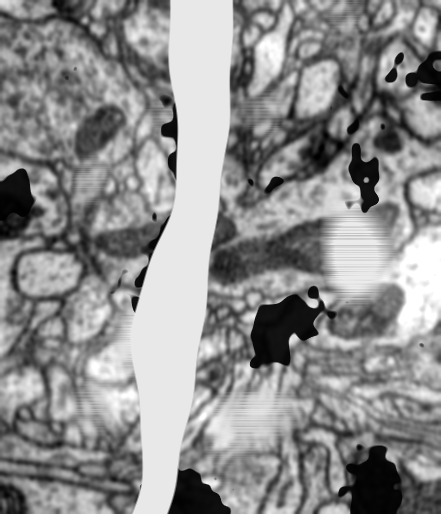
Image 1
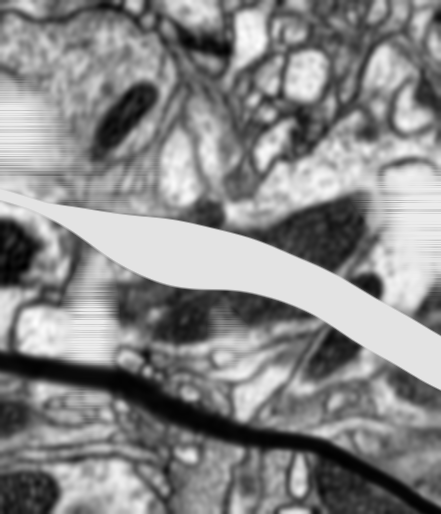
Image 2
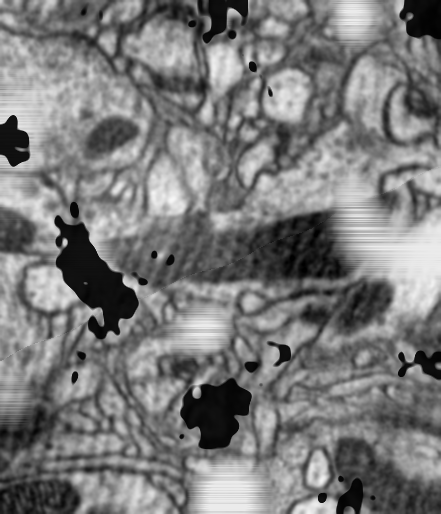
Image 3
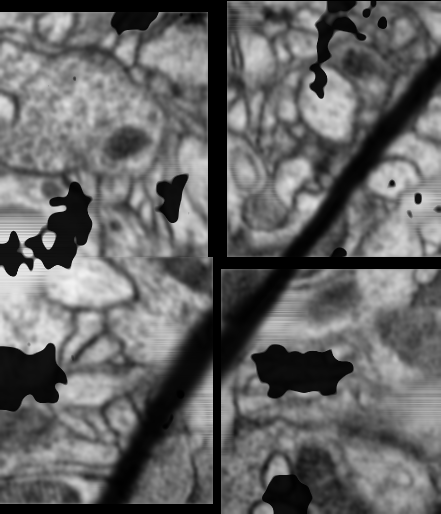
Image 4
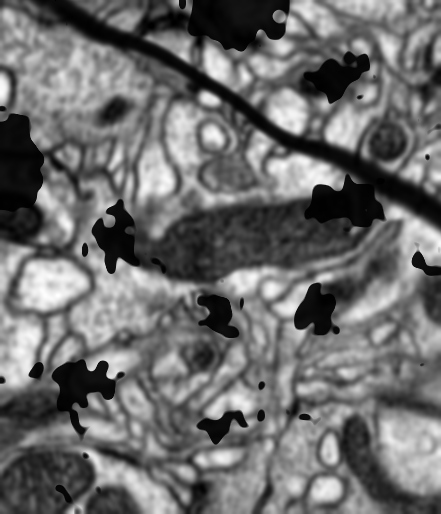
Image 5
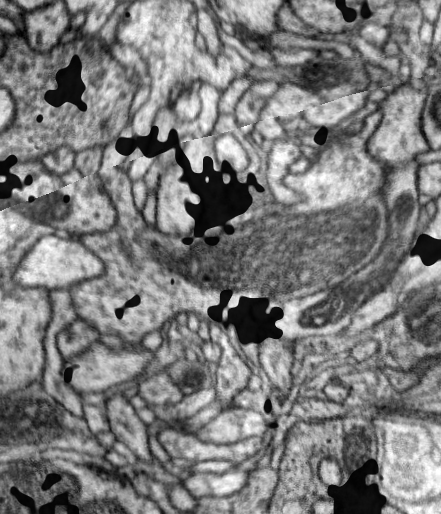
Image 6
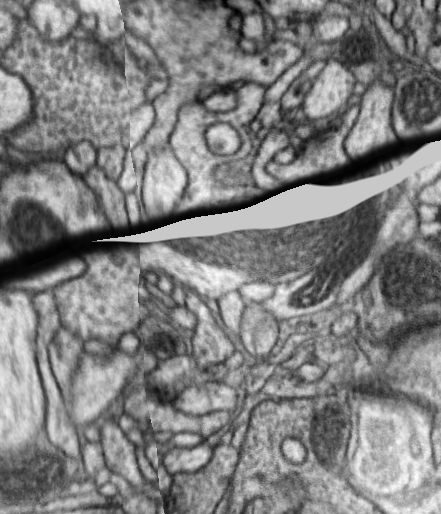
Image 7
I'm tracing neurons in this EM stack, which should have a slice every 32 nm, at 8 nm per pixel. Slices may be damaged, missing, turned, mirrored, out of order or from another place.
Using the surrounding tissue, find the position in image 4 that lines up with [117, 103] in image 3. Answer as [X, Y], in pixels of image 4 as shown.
[133, 112]

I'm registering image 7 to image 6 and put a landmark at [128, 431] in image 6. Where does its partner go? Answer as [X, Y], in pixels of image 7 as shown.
[119, 457]

